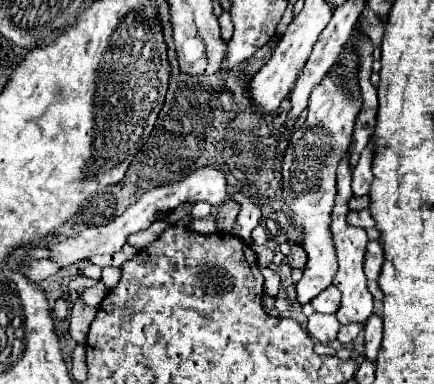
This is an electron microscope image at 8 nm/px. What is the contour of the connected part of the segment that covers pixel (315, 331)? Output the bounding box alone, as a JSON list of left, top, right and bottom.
[307,312,341,344]

